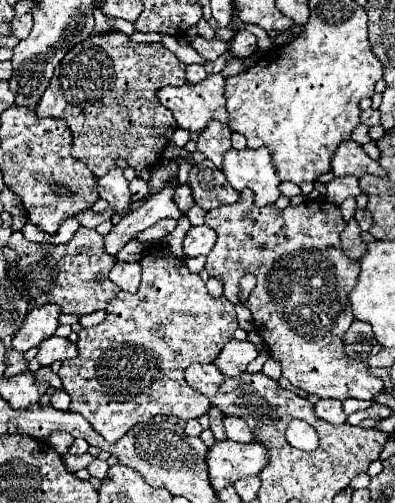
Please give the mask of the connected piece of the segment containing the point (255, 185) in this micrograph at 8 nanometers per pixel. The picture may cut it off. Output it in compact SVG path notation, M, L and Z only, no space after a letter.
M267 147L257 151L227 151L223 157L223 173L235 191L243 191L245 187L251 189L255 193L255 205L259 207L275 203L281 195L281 181Z

